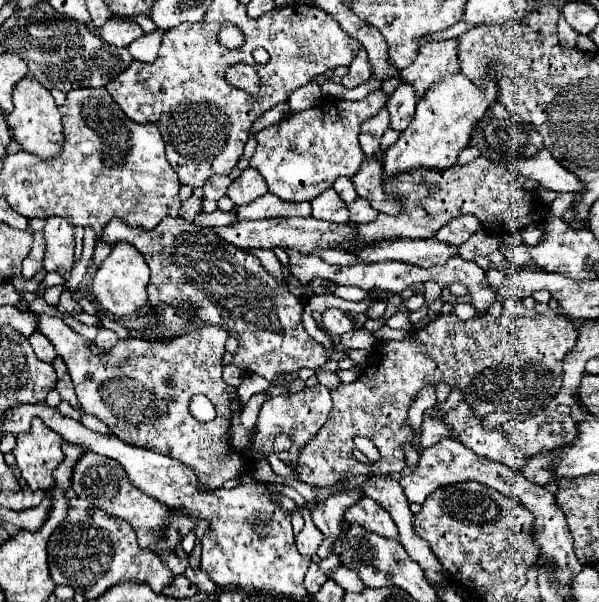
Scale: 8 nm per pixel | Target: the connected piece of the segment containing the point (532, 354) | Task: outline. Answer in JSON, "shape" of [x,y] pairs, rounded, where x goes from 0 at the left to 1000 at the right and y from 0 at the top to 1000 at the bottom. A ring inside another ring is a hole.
{"shape":[[[843,497],[836,527],[793,523],[783,533],[770,533],[760,520],[746,520],[726,527],[710,547],[689,550],[669,566],[633,566],[626,580],[616,586],[613,606],[606,620],[596,626],[596,633],[579,640],[569,636],[563,646],[553,650],[556,679],[549,686],[549,696],[523,726],[523,733],[503,746],[492,782],[503,799],[519,806],[536,806],[536,809],[556,806],[573,789],[583,792],[609,789],[609,786],[649,789],[649,786],[673,782],[676,779],[673,739],[693,739],[689,716],[679,703],[679,679],[710,633],[723,640],[730,640],[733,633],[743,633],[753,643],[766,640],[773,646],[776,666],[790,673],[796,693],[810,693],[823,683],[846,683],[856,689],[903,683],[923,666],[927,653],[933,650],[940,596],[960,576],[960,570],[963,570],[963,547],[953,537],[953,530],[947,530],[943,523],[923,513],[917,513],[913,520],[896,520],[893,513],[880,513],[870,500],[856,500],[856,497]],[[593,723],[609,723],[626,736],[626,743],[636,752],[633,769],[613,772],[589,759]]]}

